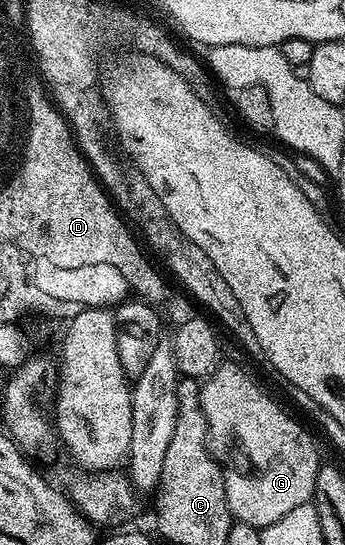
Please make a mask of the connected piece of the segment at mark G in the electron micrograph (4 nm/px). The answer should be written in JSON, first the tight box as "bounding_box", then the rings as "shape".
{"bounding_box":[201,361,319,528],"shape":[[[229,361],[222,362],[215,373],[201,383],[201,408],[209,426],[209,452],[221,464],[222,472],[228,473],[225,500],[236,522],[260,528],[275,525],[279,517],[314,498],[319,460],[312,437],[243,368]]]}

